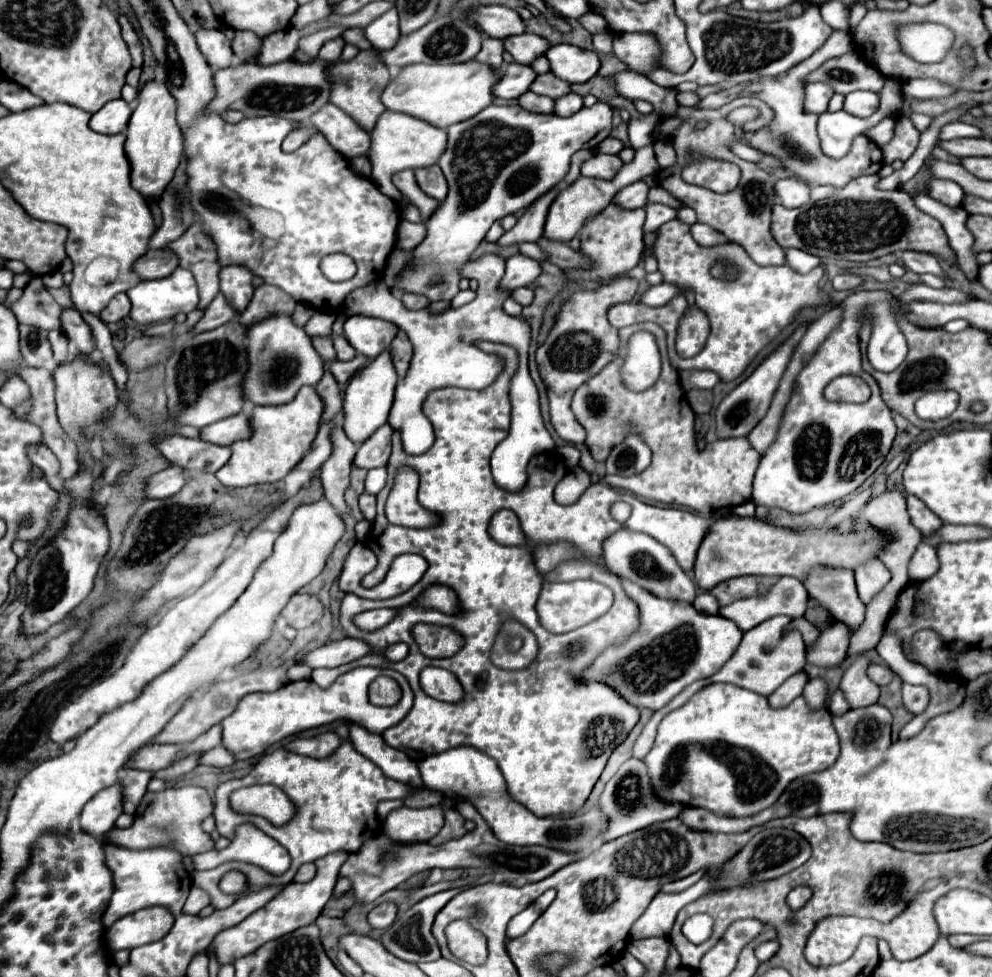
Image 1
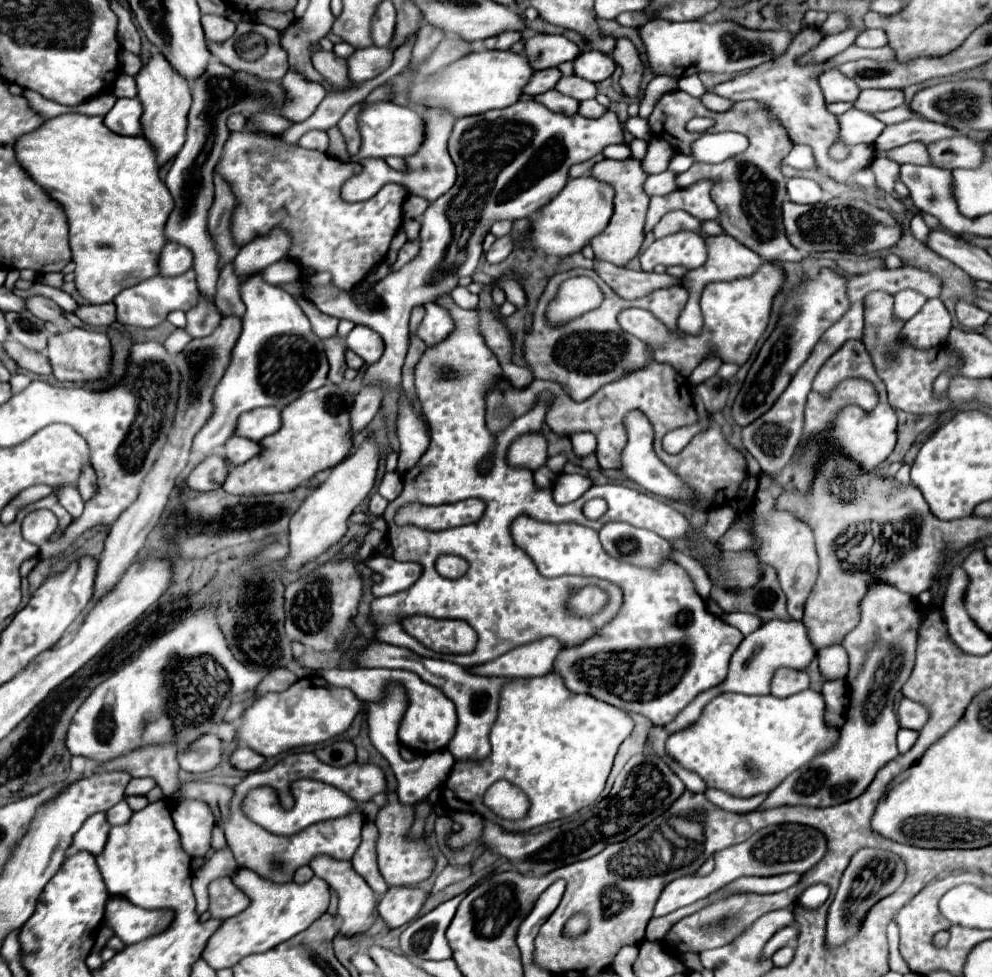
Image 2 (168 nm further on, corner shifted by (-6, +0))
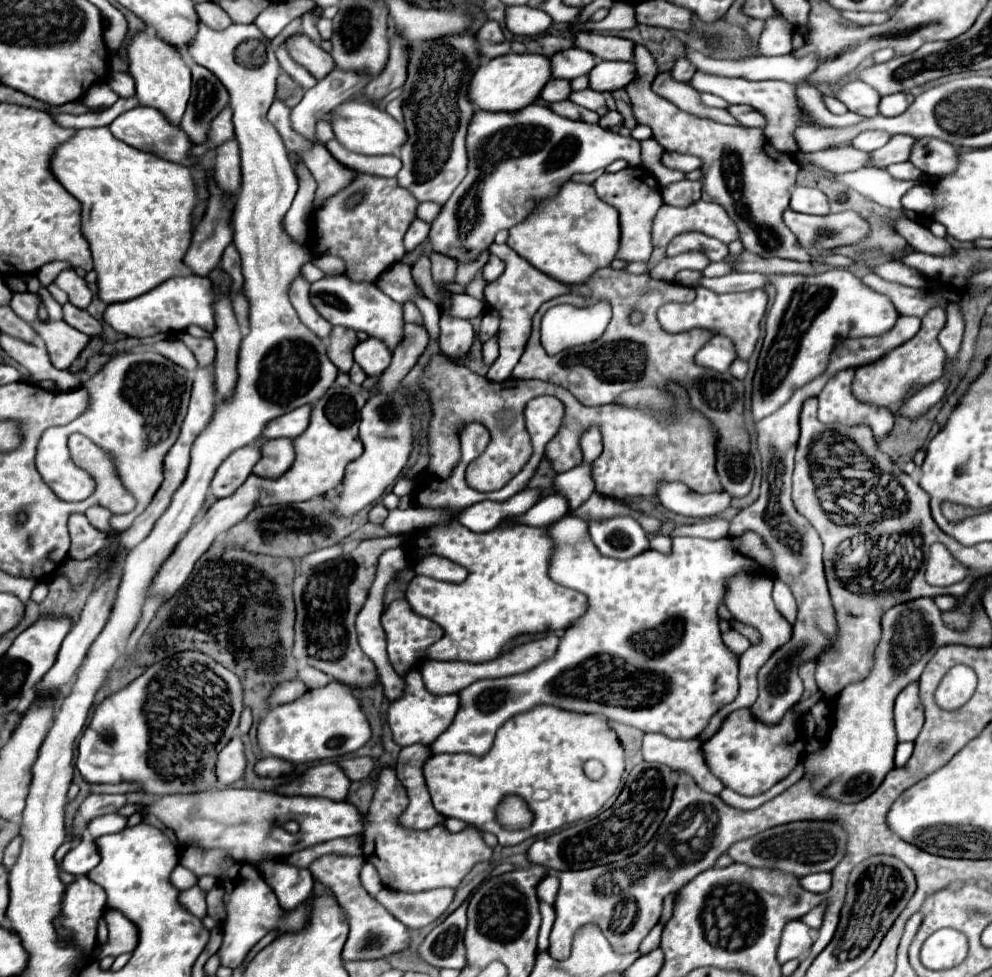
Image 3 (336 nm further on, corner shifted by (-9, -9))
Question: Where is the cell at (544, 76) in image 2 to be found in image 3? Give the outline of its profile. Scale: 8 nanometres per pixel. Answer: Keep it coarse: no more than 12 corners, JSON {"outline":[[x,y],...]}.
{"outline":[[552,79],[542,91],[548,103],[566,101],[572,93],[570,81]]}

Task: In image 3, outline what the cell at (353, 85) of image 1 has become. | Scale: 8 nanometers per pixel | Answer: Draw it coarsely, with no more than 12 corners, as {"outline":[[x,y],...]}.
{"outline":[[308,35],[286,39],[290,57],[316,79],[334,69],[330,55]]}

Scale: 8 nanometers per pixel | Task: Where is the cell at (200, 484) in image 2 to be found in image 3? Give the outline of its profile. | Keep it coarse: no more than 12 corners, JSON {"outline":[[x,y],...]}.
{"outline":[[264,439],[236,449],[210,485],[220,499],[246,481]]}

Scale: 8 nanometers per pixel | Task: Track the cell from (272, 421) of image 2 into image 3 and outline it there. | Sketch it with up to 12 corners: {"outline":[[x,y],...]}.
{"outline":[[312,405],[270,421],[262,437],[302,435],[310,425]]}

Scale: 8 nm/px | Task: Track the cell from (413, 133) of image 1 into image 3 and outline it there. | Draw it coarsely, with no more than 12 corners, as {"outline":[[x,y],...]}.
{"outline":[[350,99],[330,111],[340,145],[392,155],[406,129],[386,111]]}

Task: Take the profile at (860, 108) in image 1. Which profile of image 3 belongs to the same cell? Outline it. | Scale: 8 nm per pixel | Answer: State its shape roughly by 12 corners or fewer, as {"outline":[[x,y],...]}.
{"outline":[[910,93],[882,97],[880,115],[894,117],[912,105]]}

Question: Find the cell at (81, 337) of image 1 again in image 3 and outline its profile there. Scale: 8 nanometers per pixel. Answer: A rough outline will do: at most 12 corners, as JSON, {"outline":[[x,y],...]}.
{"outline":[[14,293],[10,307],[28,323],[38,321],[36,293]]}

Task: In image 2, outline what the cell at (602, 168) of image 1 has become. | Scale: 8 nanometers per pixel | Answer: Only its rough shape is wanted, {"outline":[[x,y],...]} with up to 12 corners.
{"outline":[[601,160],[593,178],[615,188],[595,258],[627,266],[645,238],[641,162]]}

